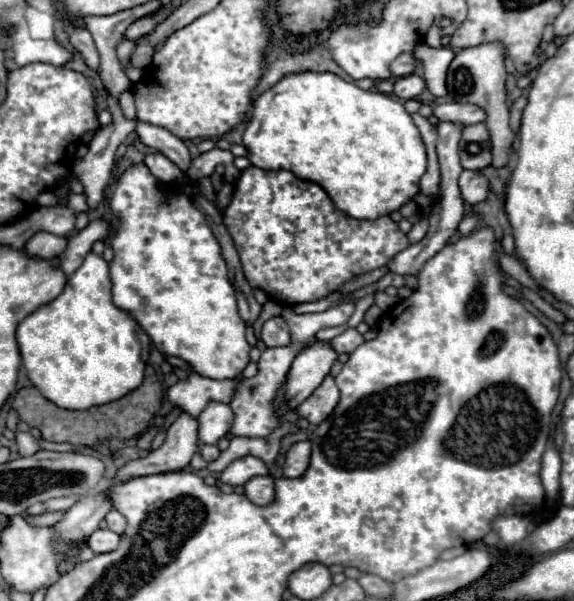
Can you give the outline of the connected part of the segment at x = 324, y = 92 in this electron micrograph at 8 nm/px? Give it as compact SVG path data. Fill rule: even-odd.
M294 72L294 74L288 74L284 76L278 84L274 84L270 90L262 92L258 98L256 98L256 104L254 104L254 116L252 120L248 122L246 130L244 130L244 146L248 150L248 160L258 166L258 168L264 168L264 170L292 170L292 174L296 174L296 178L304 178L304 180L312 180L316 182L318 186L322 186L326 190L326 194L334 200L334 204L346 212L348 216L352 218L358 218L358 220L376 220L380 216L386 216L394 210L398 210L402 204L406 204L408 200L412 200L420 188L418 188L418 180L422 178L422 174L426 172L426 148L424 148L424 142L420 138L420 132L418 128L414 126L410 114L404 110L404 106L396 100L390 100L390 96L382 94L382 92L368 92L368 90L362 90L358 88L356 84L332 74L332 72Z

